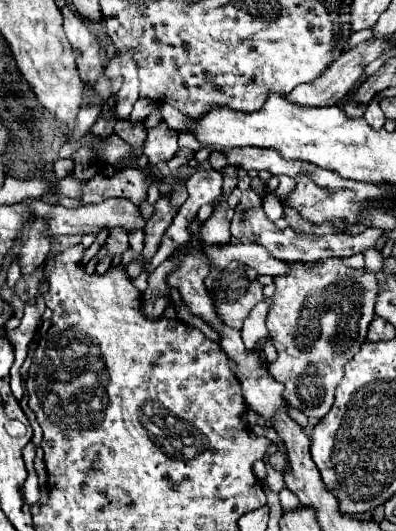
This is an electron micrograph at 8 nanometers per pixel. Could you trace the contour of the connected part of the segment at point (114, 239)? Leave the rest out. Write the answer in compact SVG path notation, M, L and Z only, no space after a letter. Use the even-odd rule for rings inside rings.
M111 230L111 234L107 236L103 248L97 252L95 262L101 262L105 256L119 258L127 248L129 248L129 242L127 242L127 230Z

